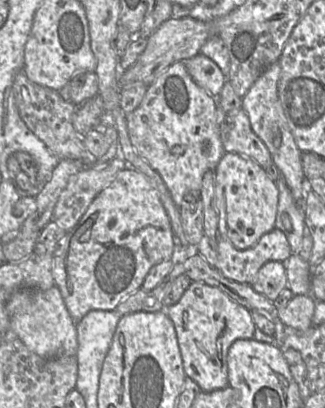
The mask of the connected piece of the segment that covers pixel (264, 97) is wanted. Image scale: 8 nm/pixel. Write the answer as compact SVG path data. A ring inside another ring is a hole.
M279 62L272 64L255 81L249 91L242 97L242 109L248 114L252 130L267 146L272 162L282 173L292 196L301 203L304 195L304 173L301 162L301 150L295 143L278 97L278 80L281 67Z

